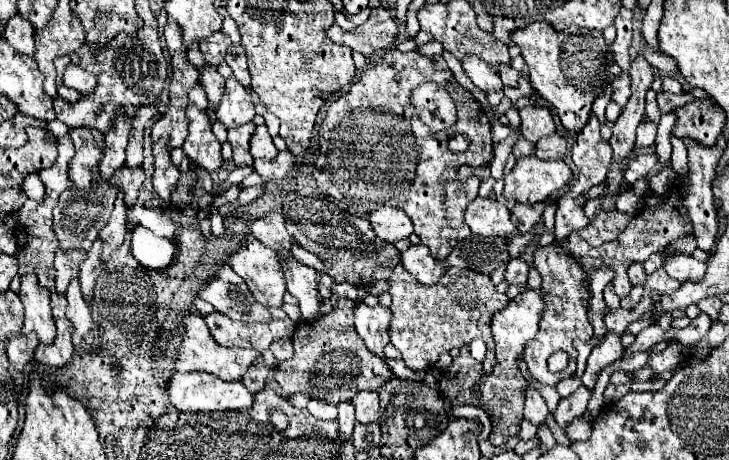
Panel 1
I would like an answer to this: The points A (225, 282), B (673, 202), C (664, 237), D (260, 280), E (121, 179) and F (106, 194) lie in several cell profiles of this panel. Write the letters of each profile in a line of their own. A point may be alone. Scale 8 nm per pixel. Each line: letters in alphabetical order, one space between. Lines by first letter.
A
B C
D
E
F

